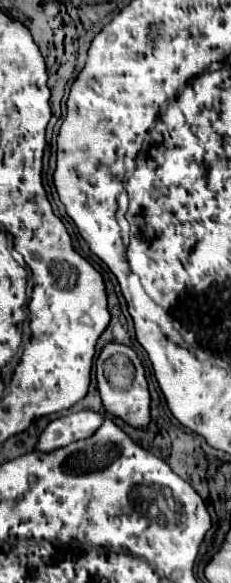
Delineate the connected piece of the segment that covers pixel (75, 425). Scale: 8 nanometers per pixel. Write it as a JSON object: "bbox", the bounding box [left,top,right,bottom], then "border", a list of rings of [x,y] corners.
{"bbox":[36,409,104,451],"border":[[[90,409],[62,415],[62,417],[48,423],[48,427],[40,435],[40,441],[36,447],[42,451],[66,447],[78,439],[90,437],[102,425],[102,421],[104,421],[104,417],[96,411],[90,411]]]}

